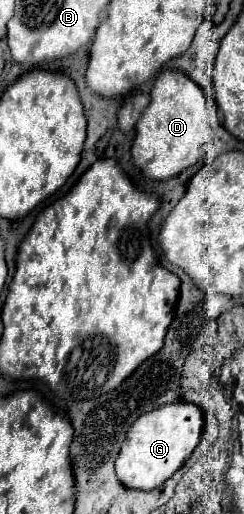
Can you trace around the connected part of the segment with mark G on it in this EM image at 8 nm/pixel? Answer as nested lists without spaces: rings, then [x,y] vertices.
[[[179,401],[179,403],[171,403],[171,405],[165,405],[165,407],[159,407],[159,409],[153,409],[145,415],[141,415],[129,427],[127,439],[121,445],[119,457],[115,461],[115,473],[117,473],[119,481],[129,489],[143,489],[145,491],[145,489],[161,487],[187,461],[187,457],[193,453],[195,445],[201,439],[201,431],[203,431],[203,411],[193,403]]]

